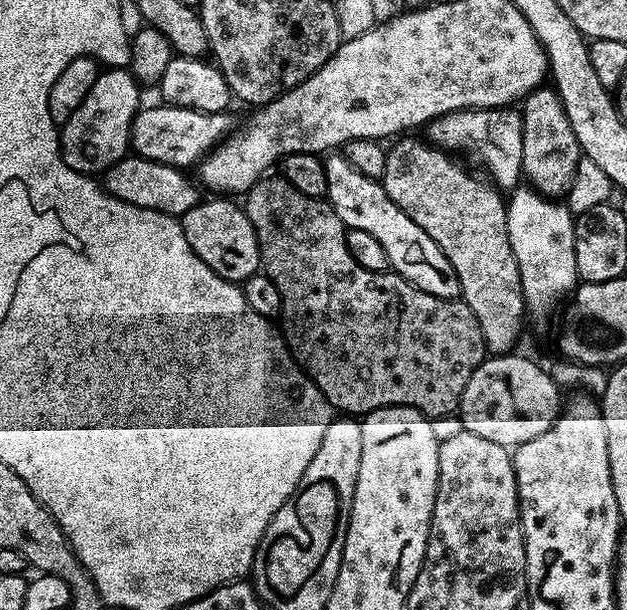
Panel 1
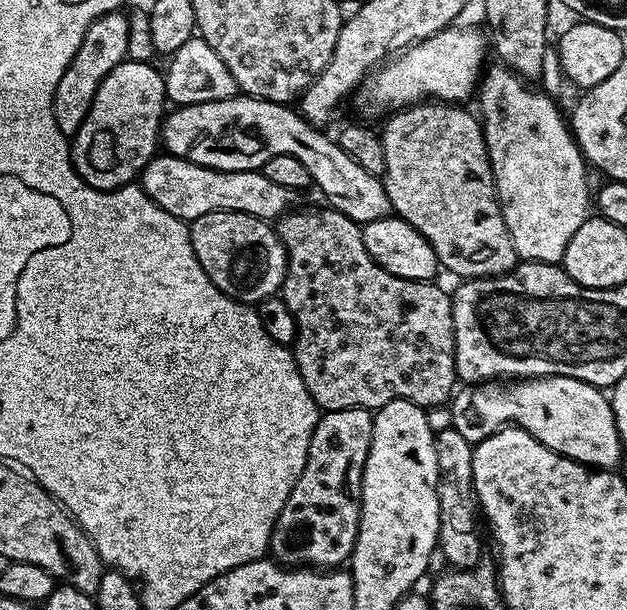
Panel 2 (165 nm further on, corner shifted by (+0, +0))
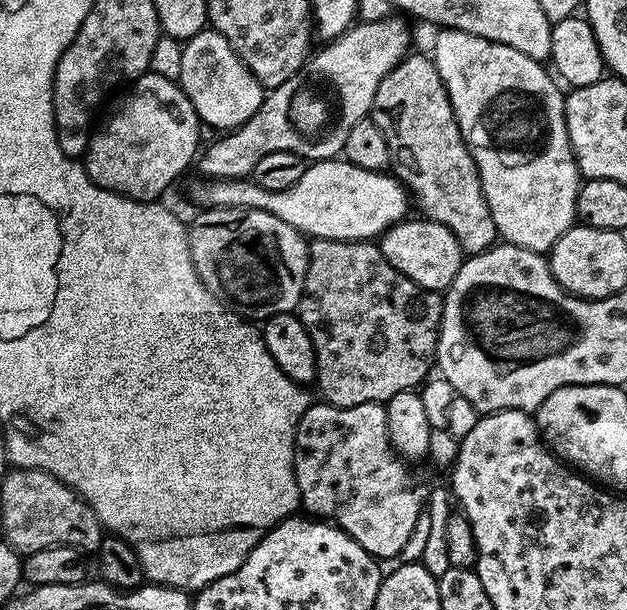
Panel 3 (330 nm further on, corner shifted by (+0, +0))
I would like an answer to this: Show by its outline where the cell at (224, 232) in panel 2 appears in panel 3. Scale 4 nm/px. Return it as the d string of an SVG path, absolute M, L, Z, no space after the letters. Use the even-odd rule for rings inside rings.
M209 208L199 214L188 228L188 245L198 278L210 292L245 318L267 318L299 309L308 269L309 241L303 232L294 230L294 226L282 222L282 218L274 218L266 210Z

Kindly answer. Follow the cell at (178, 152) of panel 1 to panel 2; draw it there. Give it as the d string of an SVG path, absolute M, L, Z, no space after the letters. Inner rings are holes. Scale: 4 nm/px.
M243 94L218 102L181 104L165 115L160 125L160 139L167 155L177 156L219 172L255 172L263 169L264 164L270 162L270 158L278 158L278 154L290 154L298 158L302 166L306 166L313 185L317 189L320 187L321 194L328 199L325 200L327 207L346 214L346 218L350 218L355 224L363 226L392 212L392 203L384 189L383 179L362 170L362 166L358 166L358 162L354 162L354 158L350 158L350 154L346 154L346 150L342 150L342 146L338 146L331 135L327 136L324 130L301 116L295 107L286 104L266 102Z

